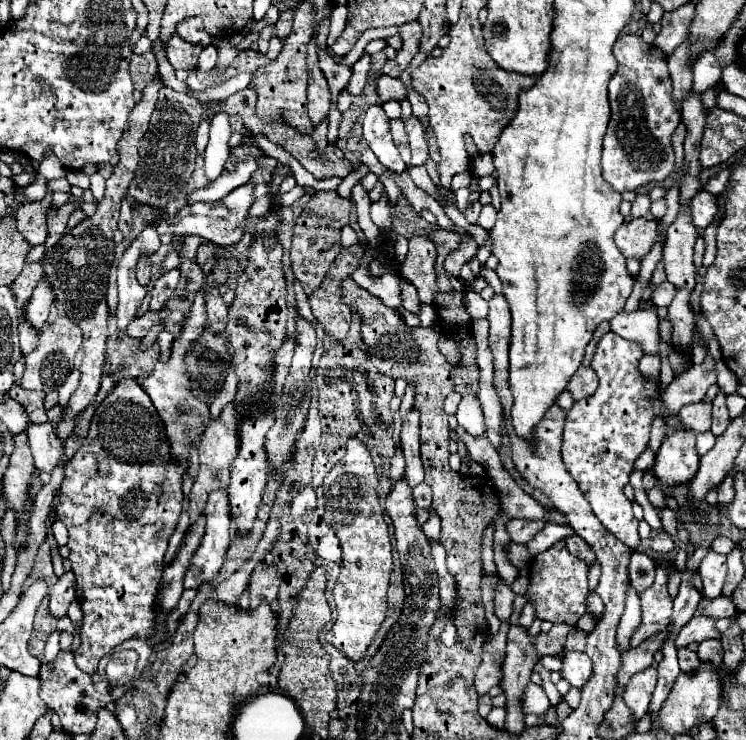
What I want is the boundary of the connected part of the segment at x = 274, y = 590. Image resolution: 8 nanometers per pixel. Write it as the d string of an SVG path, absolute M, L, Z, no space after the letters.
M260 563L250 577L250 609L256 609L262 601L266 601L272 609L276 609L278 601L278 573L274 565Z

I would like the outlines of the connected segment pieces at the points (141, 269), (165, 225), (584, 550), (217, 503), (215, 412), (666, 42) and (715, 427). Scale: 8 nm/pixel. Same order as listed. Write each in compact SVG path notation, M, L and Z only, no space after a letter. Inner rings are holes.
M142 257L138 261L136 275L138 275L138 283L142 283L144 287L150 287L150 283L152 283L152 263L148 261L148 257Z
M246 183L238 189L234 189L228 197L224 197L218 203L196 203L184 207L176 217L172 219L158 219L156 227L160 235L200 235L206 241L212 241L218 247L230 247L236 245L244 235L244 225L248 217L248 209L254 203L254 183Z
M572 535L572 537L566 537L564 541L566 541L568 551L570 551L574 557L580 557L584 563L588 563L588 567L592 567L592 565L596 563L596 555L594 555L594 551L590 549L590 545L588 545L582 537Z
M226 489L214 491L204 509L206 515L206 533L198 551L192 557L192 565L186 571L184 587L198 589L204 583L210 583L226 557L230 547L230 503L226 497Z
M230 373L228 379L226 379L226 383L224 383L224 387L222 387L222 391L218 393L218 397L214 399L214 403L210 405L210 415L212 415L212 419L216 419L216 417L220 415L220 411L222 411L228 403L234 401L236 389L238 389L238 379L236 379L234 373Z
M686 3L682 7L678 7L676 11L664 13L660 25L662 31L658 33L654 45L664 53L664 55L672 55L672 51L686 41L688 35L688 27L694 19L694 3Z
M718 393L714 397L714 409L712 409L712 435L714 437L720 437L726 427L730 423L730 417L728 417L728 409L726 409L726 397L724 393Z

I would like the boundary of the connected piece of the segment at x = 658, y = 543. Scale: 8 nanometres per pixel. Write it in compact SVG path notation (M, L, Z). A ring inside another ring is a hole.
M658 533L658 535L652 537L650 547L652 547L652 551L664 555L664 553L670 553L674 549L674 541L672 541L672 537L668 533Z

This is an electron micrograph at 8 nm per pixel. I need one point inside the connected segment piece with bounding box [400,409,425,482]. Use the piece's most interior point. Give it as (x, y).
(409, 434)

